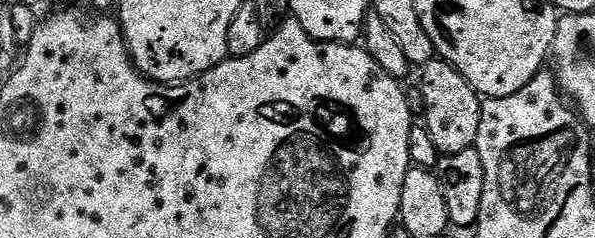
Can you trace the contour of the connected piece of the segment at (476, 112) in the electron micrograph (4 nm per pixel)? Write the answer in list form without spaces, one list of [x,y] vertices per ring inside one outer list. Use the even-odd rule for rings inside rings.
[[[434,57],[429,63],[423,64],[420,71],[420,99],[424,102],[423,126],[428,128],[434,145],[441,155],[462,153],[476,146],[478,137],[478,121],[480,120],[481,96],[475,89],[443,59]]]

